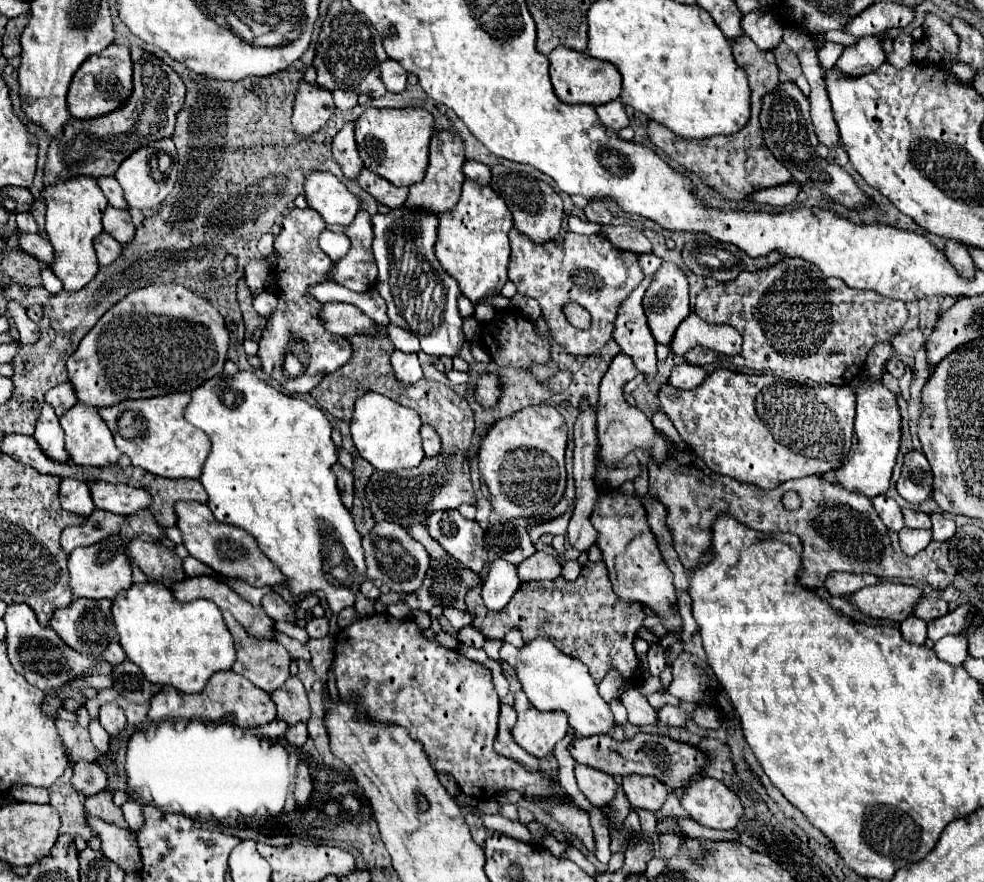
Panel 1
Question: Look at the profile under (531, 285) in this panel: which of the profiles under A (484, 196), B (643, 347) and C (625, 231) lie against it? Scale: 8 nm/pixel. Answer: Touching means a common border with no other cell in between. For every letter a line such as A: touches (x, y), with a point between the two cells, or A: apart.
A: touches (510, 253)
B: touches (629, 294)
C: touches (619, 247)

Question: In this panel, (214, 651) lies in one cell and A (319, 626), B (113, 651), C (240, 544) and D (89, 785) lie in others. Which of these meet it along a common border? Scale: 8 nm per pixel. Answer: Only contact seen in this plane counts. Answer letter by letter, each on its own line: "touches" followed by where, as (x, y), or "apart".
A: apart
B: touches (122, 648)
C: apart
D: apart

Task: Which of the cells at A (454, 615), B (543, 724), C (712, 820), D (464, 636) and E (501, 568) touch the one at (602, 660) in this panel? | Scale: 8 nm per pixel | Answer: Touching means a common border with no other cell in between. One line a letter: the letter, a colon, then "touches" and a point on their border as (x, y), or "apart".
A: touches (471, 614)
B: apart
C: apart
D: touches (478, 629)
E: touches (499, 608)

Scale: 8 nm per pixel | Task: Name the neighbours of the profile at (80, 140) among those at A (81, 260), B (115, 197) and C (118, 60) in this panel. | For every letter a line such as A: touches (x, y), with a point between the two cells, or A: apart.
A: touches (71, 178)
B: touches (105, 175)
C: touches (124, 103)

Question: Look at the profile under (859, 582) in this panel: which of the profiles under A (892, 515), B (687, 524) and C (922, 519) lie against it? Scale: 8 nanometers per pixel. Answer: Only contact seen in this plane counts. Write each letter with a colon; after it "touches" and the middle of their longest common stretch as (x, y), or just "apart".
A: apart
B: touches (848, 572)
C: apart

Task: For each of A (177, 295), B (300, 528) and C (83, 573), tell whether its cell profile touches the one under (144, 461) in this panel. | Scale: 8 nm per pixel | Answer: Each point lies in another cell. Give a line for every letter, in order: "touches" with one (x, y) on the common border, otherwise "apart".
A: touches (144, 397)
B: touches (199, 429)
C: apart

